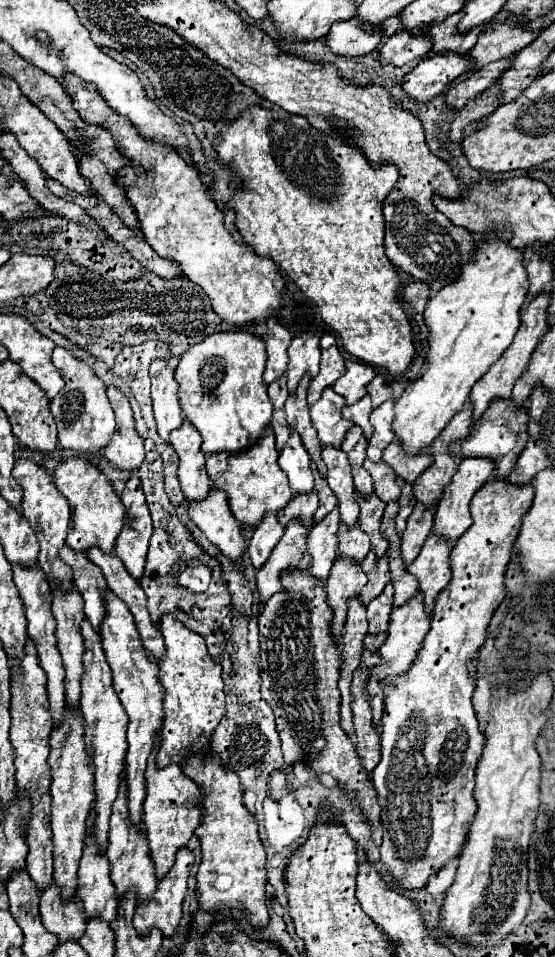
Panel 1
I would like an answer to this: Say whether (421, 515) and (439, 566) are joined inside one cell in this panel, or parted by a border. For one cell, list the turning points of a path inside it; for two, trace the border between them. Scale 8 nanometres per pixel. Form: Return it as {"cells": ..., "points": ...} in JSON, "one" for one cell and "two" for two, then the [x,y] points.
{"cells":"two","points":[[406,566],[415,561],[432,532]]}

